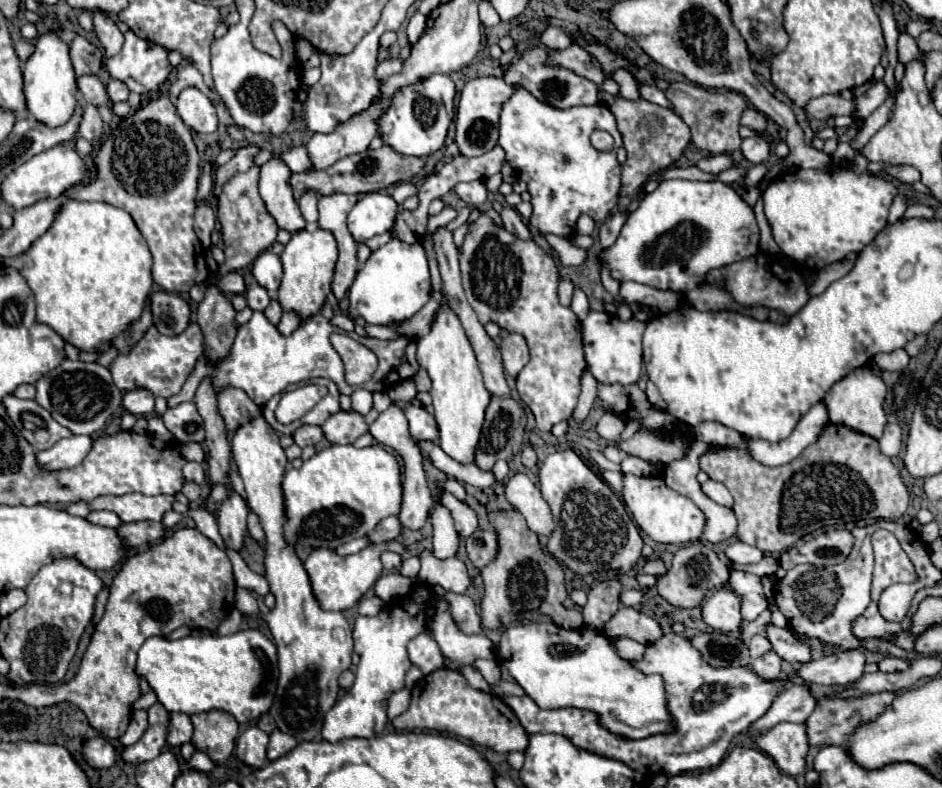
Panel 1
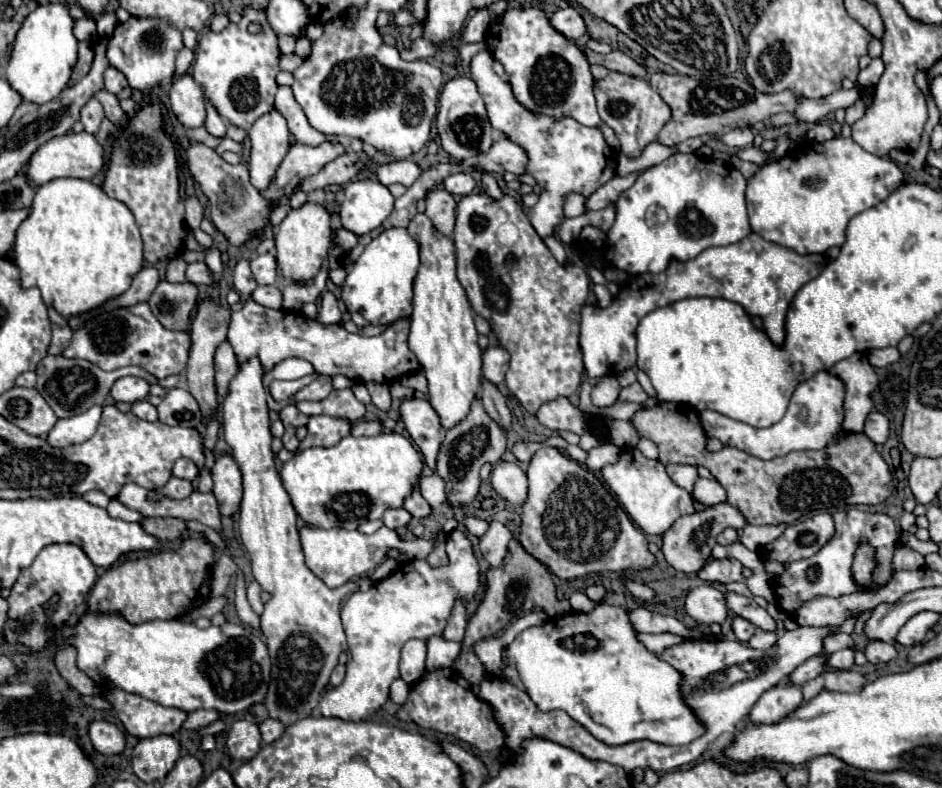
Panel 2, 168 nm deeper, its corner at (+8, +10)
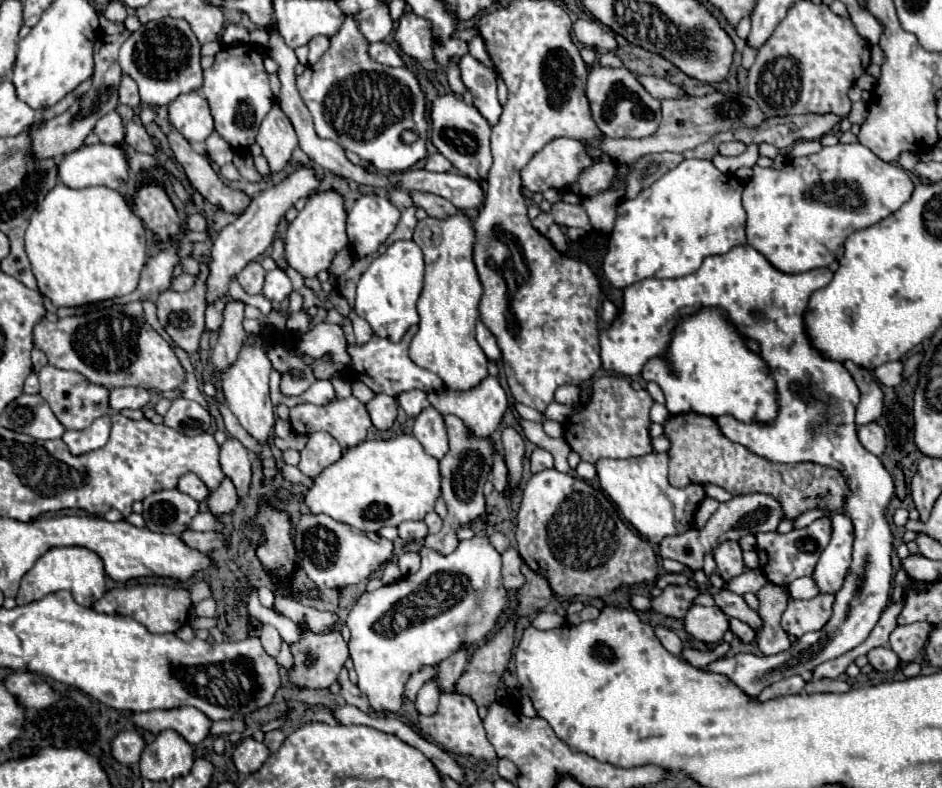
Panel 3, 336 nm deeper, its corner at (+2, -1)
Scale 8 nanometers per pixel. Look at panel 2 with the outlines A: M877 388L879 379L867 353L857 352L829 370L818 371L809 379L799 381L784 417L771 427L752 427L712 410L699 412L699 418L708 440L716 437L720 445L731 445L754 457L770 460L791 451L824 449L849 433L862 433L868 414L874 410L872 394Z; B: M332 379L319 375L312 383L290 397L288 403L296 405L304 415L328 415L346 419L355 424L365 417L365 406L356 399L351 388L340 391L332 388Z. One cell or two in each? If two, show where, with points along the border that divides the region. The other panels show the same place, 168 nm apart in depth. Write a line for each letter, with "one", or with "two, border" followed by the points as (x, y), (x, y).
A: two, border (829, 369), (844, 384), (842, 406), (844, 416), (842, 425), (849, 432)
B: two, border (333, 389), (324, 398), (319, 400), (299, 400), (294, 403)

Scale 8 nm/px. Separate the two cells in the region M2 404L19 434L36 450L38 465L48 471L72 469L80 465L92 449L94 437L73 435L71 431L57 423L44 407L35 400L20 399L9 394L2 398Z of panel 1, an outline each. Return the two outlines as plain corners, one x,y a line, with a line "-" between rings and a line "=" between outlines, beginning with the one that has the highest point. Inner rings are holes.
9,394
2,398
2,404
19,434
36,452
51,449
60,439
73,435
35,400
20,399
=
72,435
72,437
60,439
51,449
36,453
37,463
48,471
77,467
92,449
93,440
94,437
86,435

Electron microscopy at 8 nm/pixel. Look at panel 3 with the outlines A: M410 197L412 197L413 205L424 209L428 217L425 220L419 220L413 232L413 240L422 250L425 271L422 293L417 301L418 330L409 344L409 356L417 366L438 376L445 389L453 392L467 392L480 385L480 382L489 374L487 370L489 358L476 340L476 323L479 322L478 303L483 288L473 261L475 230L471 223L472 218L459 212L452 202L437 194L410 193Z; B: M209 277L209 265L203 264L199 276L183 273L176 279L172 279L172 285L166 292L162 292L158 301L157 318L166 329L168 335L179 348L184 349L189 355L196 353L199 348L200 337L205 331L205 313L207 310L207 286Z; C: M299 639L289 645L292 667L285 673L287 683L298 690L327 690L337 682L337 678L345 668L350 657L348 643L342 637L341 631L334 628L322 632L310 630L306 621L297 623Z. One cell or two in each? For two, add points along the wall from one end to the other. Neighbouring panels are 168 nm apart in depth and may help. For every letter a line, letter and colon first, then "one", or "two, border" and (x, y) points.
A: two, border (459, 212), (443, 219), (428, 217)
B: two, border (197, 277), (193, 285), (186, 291), (169, 289)
C: one

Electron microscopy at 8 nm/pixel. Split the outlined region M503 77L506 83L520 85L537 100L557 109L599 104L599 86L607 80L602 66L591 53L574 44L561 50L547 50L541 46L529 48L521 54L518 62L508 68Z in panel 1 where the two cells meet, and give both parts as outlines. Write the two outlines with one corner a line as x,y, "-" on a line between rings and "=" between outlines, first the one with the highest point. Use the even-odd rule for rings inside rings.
573,44
561,50
547,50
545,64
569,69
574,74
589,79
598,86
602,81
607,80
599,62
596,62
591,53
579,45
=
536,46
521,54
518,62
510,66
504,74
506,83
520,85
524,90
532,93
533,97
544,104
552,105
557,109
568,109
580,105
599,104
599,86
593,81
574,74
564,67
548,66
545,64
547,48

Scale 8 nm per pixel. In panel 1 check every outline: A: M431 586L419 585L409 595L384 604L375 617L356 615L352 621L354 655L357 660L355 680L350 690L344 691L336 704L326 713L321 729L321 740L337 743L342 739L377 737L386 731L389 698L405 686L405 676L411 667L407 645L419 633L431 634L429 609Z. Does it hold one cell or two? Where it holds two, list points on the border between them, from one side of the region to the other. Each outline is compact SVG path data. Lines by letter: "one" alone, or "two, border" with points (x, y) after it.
A: one

